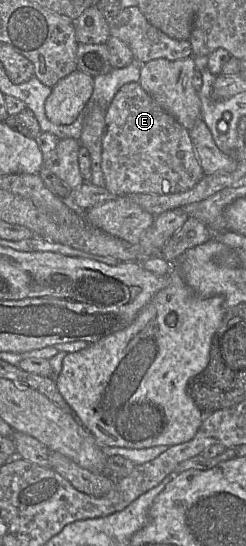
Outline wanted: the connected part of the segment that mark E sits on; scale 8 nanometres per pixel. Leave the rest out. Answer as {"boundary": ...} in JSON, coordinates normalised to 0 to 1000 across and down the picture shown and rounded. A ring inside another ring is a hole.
{"boundary":[[[565,150],[504,154],[431,201],[411,308],[427,328],[427,344],[480,361],[537,353],[744,353],[785,344],[829,322],[768,249],[768,238],[663,201],[577,163]]]}

